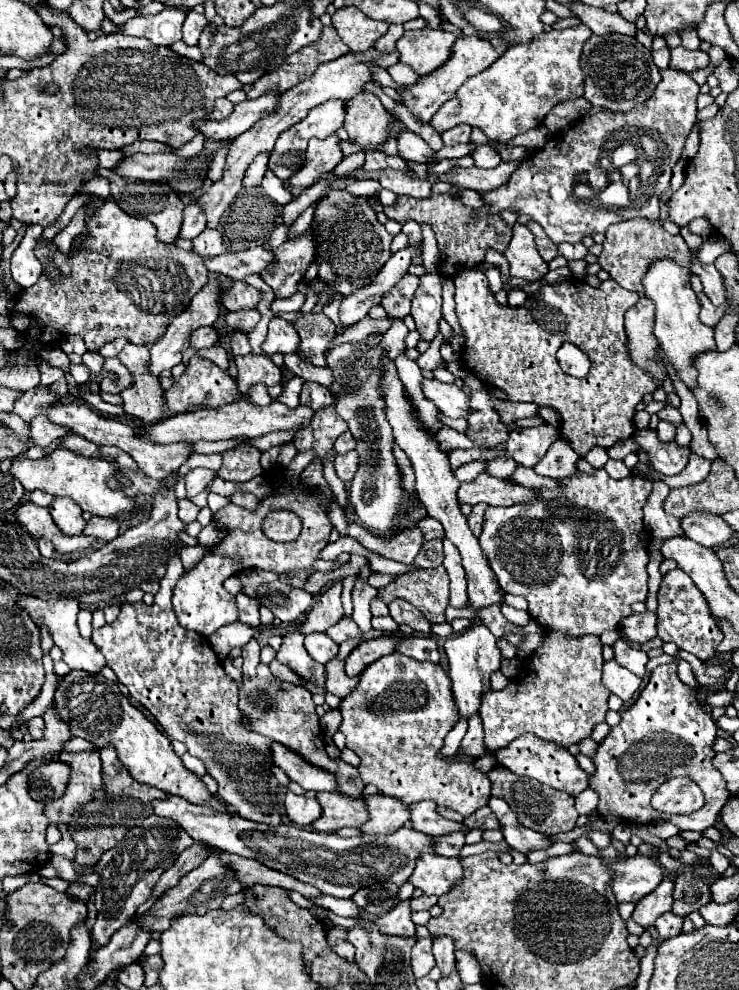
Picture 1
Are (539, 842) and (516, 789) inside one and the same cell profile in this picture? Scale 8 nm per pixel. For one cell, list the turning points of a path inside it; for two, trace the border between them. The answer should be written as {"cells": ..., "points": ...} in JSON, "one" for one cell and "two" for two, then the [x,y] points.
{"cells":"two","points":[[491,797],[501,798],[504,802],[507,802],[508,806],[516,813],[517,821],[522,826],[551,836]]}

